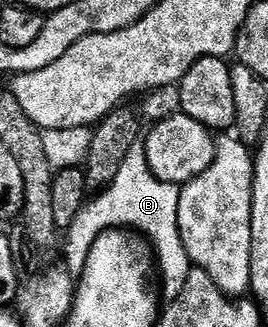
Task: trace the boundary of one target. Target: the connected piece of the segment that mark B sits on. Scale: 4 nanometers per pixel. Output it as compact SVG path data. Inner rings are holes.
M136 145L121 161L121 169L113 181L98 192L99 195L88 198L82 209L77 213L71 227L66 228L67 240L63 243L63 259L72 276L78 277L89 255L93 241L103 231L112 229L130 229L145 237L154 258L157 260L157 275L163 278L163 287L168 296L179 294L187 274L192 271L191 258L185 253L185 245L181 241L181 233L177 225L177 205L179 204L180 188L174 183L166 183L157 178L147 164L147 152L142 146Z

